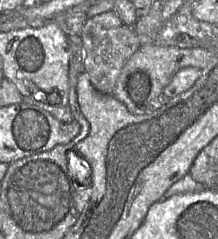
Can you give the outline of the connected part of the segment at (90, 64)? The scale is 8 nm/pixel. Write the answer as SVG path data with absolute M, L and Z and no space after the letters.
M91 18L85 21L80 37L84 47L84 72L103 94L113 94L117 78L128 59L139 49L140 39L133 26L104 28Z

